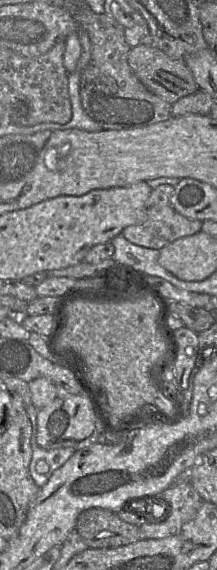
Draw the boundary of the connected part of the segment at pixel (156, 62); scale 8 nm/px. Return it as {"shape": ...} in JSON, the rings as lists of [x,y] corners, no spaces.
{"shape":[[[155,46],[131,48],[128,64],[140,82],[171,105],[198,90],[183,59],[173,59]]]}

